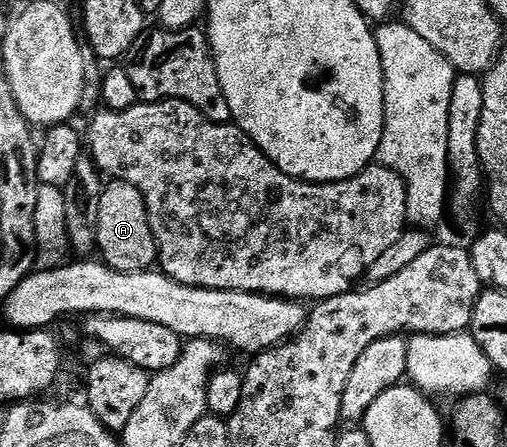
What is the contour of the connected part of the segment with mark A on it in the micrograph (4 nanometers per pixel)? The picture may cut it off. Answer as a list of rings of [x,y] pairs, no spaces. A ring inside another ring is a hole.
[[[113,180],[102,189],[97,199],[97,250],[100,261],[112,270],[137,274],[157,262],[157,245],[147,216],[147,204],[130,182]]]

